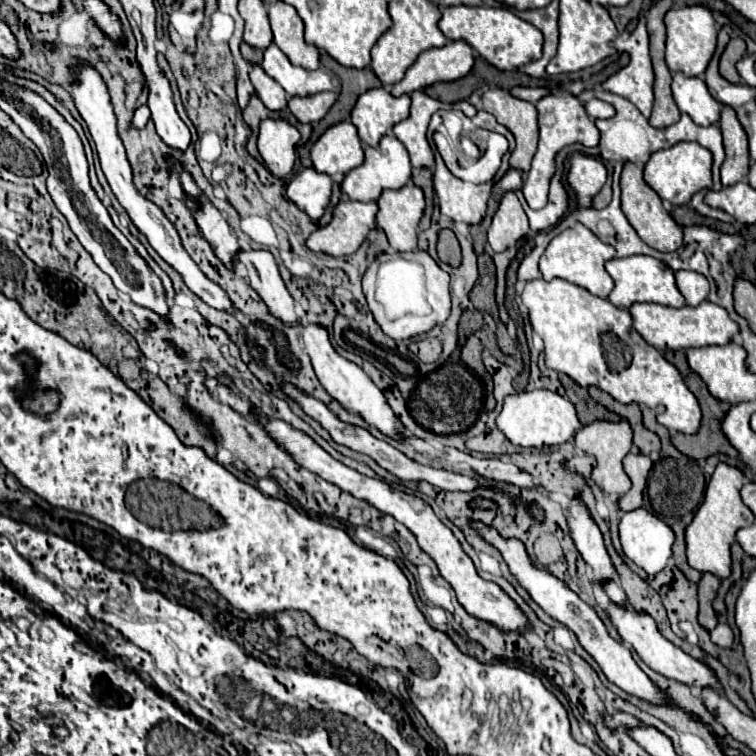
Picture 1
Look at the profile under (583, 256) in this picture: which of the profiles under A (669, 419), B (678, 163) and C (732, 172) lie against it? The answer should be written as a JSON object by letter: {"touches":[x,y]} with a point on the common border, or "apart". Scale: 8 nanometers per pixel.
{"A":{"touches":[575,284]},"B":"apart","C":"apart"}

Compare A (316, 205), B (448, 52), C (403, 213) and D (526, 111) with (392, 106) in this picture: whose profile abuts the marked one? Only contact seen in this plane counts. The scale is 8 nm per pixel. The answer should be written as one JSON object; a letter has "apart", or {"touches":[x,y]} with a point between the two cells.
{"A":"apart","B":{"touches":[399,95]},"C":"apart","D":"apart"}

